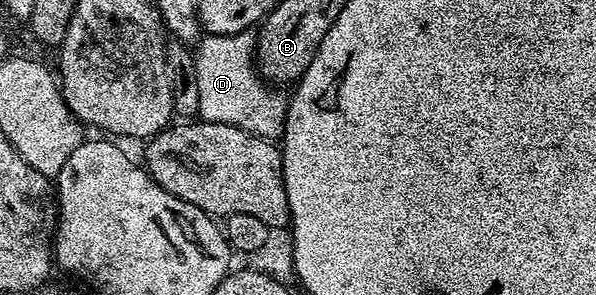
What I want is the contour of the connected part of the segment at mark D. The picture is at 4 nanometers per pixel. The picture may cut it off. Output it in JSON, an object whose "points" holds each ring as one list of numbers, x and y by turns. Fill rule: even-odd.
{"points":[[246,31,235,37,202,36,193,58,194,79,198,81,199,107,196,116,202,121,227,123,256,137,280,138,285,132,286,94,272,93,255,68,251,46,255,37]]}

